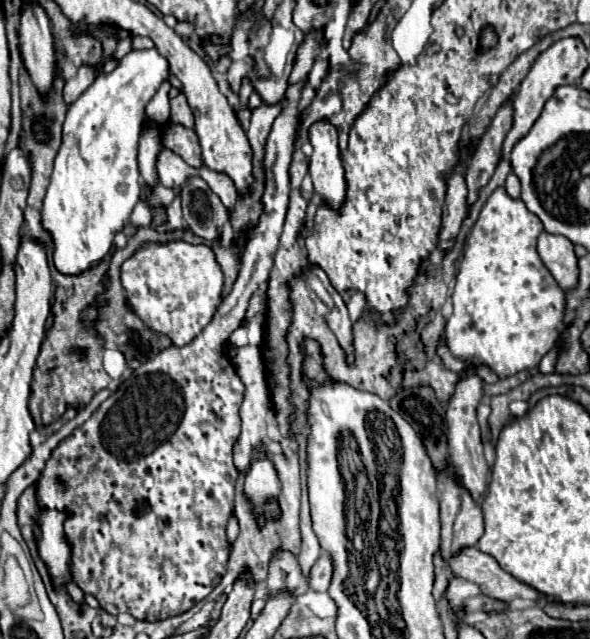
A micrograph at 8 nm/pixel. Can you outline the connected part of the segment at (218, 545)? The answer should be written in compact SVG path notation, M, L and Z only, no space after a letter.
M307 35L297 51L297 63L289 77L287 105L275 119L267 139L265 213L245 243L237 281L231 293L221 301L213 321L189 345L169 347L135 369L135 373L93 411L89 421L77 427L51 453L37 483L37 499L41 501L41 507L73 513L65 521L65 535L73 545L73 581L83 593L93 595L111 615L131 613L137 621L161 621L181 615L203 601L219 585L225 573L229 557L225 527L233 515L233 489L239 475L233 465L233 445L241 431L239 405L245 393L245 385L239 379L225 345L229 335L241 325L251 295L261 281L267 281L273 267L273 253L289 203L289 165L295 151L295 129L299 121L297 101L319 49L321 41L317 41L315 35Z

